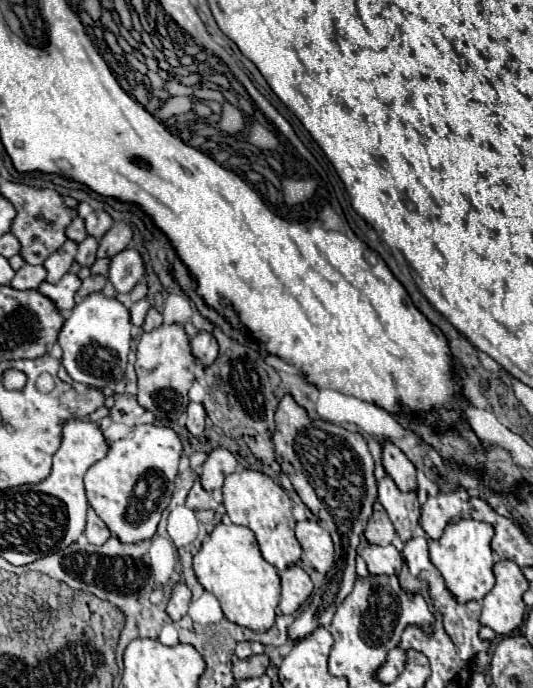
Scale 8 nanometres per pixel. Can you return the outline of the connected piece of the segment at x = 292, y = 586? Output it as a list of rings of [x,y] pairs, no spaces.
[[[289,566],[287,570],[283,570],[279,574],[283,574],[279,610],[283,614],[293,614],[313,592],[313,582],[311,582],[309,574],[299,566]]]

